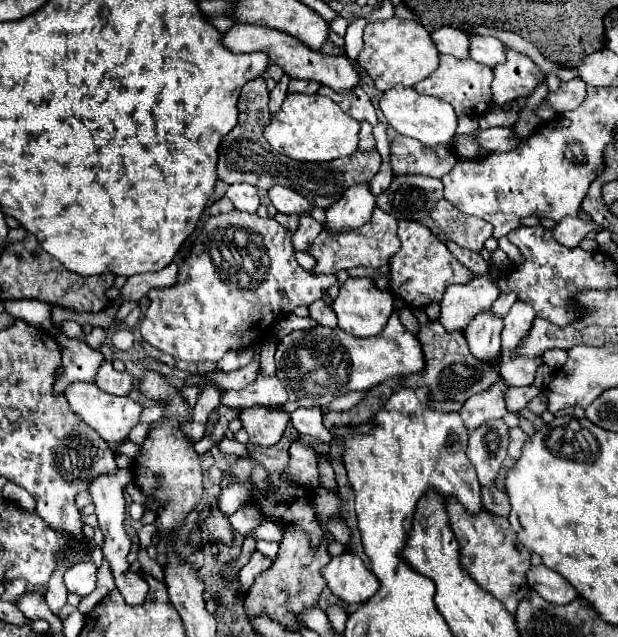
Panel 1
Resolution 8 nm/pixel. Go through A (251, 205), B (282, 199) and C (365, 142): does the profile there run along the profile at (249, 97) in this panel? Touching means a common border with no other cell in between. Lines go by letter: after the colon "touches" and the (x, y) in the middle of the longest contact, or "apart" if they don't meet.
A: touches (244, 182)
B: touches (295, 191)
C: touches (367, 150)

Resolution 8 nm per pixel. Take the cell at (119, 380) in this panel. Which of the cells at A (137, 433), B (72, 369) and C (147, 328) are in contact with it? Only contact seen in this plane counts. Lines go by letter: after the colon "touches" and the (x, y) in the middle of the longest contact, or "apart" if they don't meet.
A: apart
B: touches (98, 370)
C: apart

